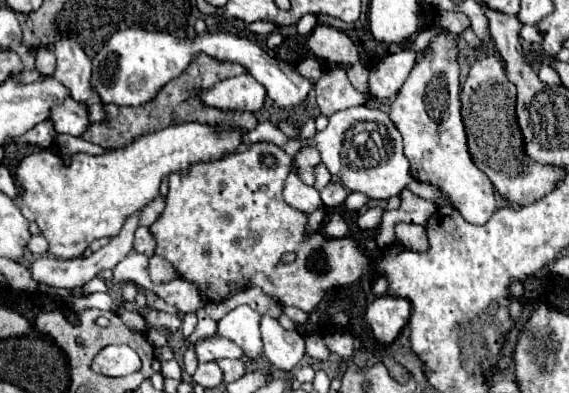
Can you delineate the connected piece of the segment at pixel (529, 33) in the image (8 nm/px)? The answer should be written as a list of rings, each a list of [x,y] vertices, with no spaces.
[[[524,25],[521,28],[519,35],[522,36],[526,42],[534,44],[534,46],[538,46],[538,44],[542,42],[542,36],[540,36],[540,32],[538,32],[536,26]]]

